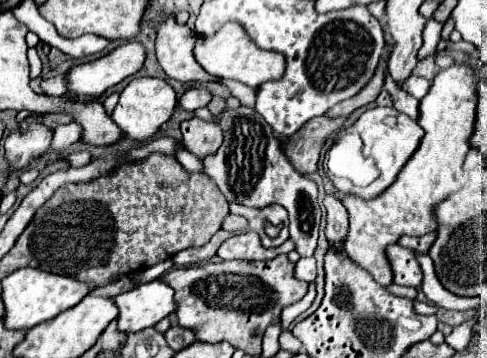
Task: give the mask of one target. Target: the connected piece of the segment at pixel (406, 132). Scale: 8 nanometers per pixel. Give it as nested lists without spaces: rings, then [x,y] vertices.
[[[374,107],[374,109],[368,109],[346,131],[358,131],[360,133],[360,137],[364,141],[364,155],[374,159],[380,175],[378,175],[376,181],[370,183],[370,187],[354,187],[354,189],[338,189],[338,191],[344,193],[344,195],[362,197],[366,201],[376,199],[378,195],[382,195],[396,181],[398,173],[406,165],[406,161],[412,157],[412,153],[418,149],[418,143],[424,137],[422,127],[414,119],[410,119],[408,115],[396,111],[394,107]]]

